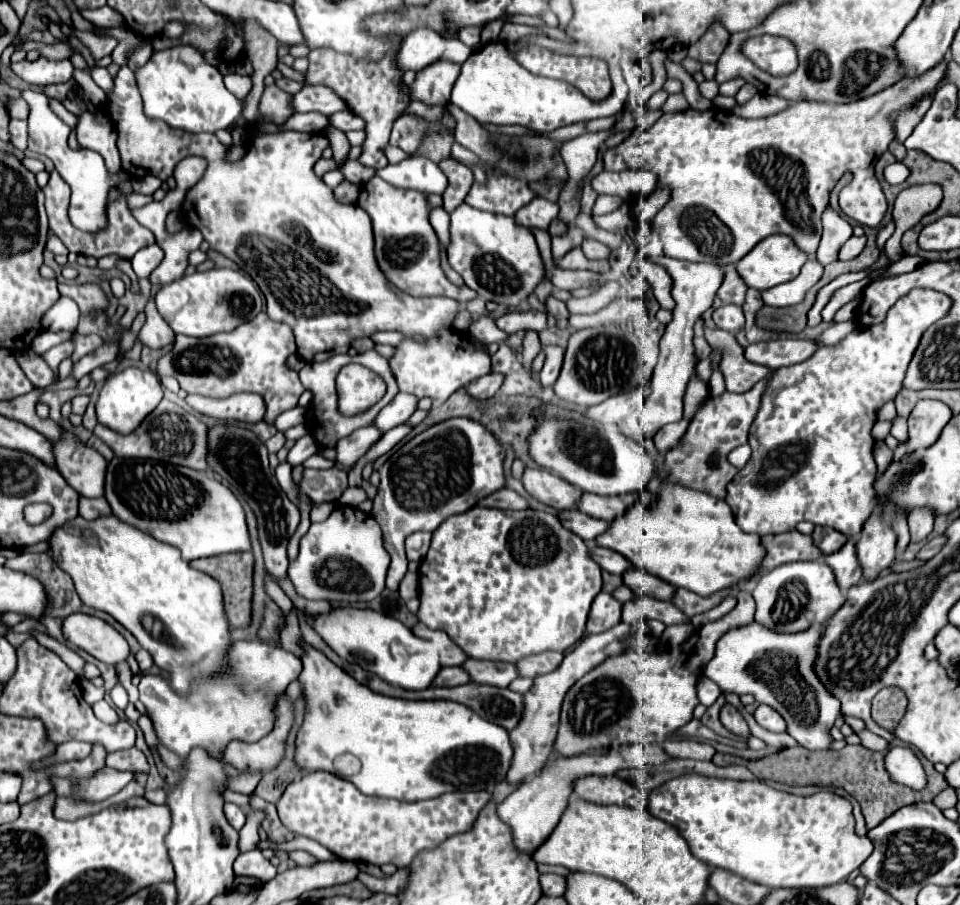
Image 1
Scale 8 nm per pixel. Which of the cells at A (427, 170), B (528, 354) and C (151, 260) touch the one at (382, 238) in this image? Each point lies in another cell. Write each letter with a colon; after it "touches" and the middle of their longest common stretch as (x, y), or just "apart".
A: touches (398, 186)
B: apart
C: apart

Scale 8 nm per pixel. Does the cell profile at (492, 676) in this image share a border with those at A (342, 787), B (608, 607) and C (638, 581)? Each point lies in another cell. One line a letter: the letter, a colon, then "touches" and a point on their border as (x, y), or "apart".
A: apart
B: apart
C: apart

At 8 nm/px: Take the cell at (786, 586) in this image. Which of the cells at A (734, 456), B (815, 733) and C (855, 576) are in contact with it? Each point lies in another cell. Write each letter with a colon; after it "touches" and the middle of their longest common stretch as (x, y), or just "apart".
A: apart
B: touches (786, 633)
C: touches (833, 575)

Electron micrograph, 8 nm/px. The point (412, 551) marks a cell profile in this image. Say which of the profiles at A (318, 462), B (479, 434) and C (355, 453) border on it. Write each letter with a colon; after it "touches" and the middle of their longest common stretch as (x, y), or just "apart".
A: apart
B: touches (408, 536)
C: apart

